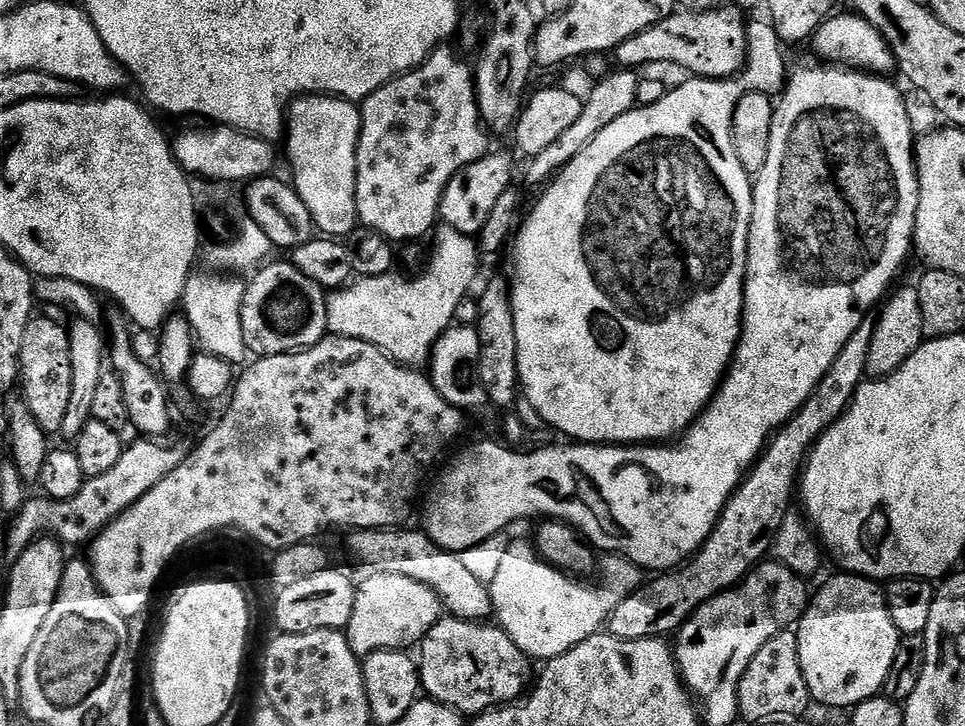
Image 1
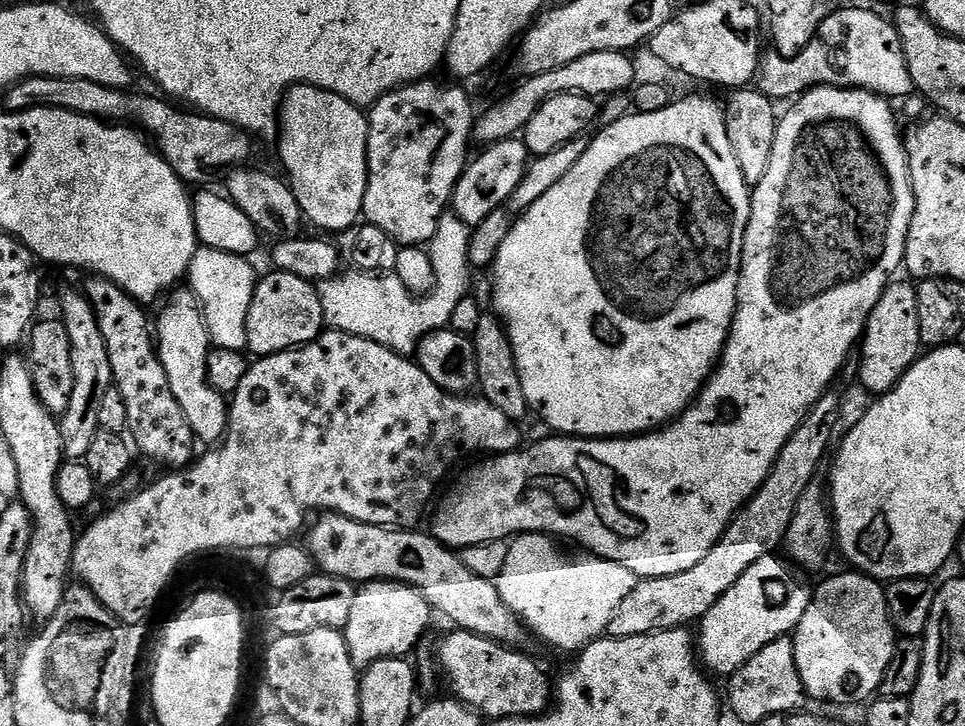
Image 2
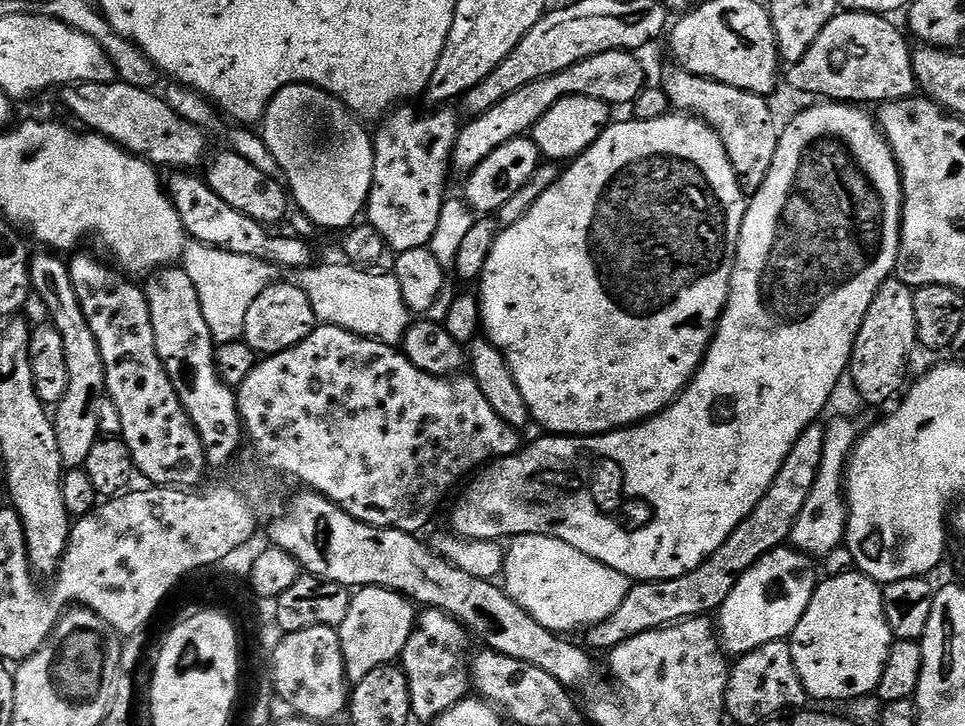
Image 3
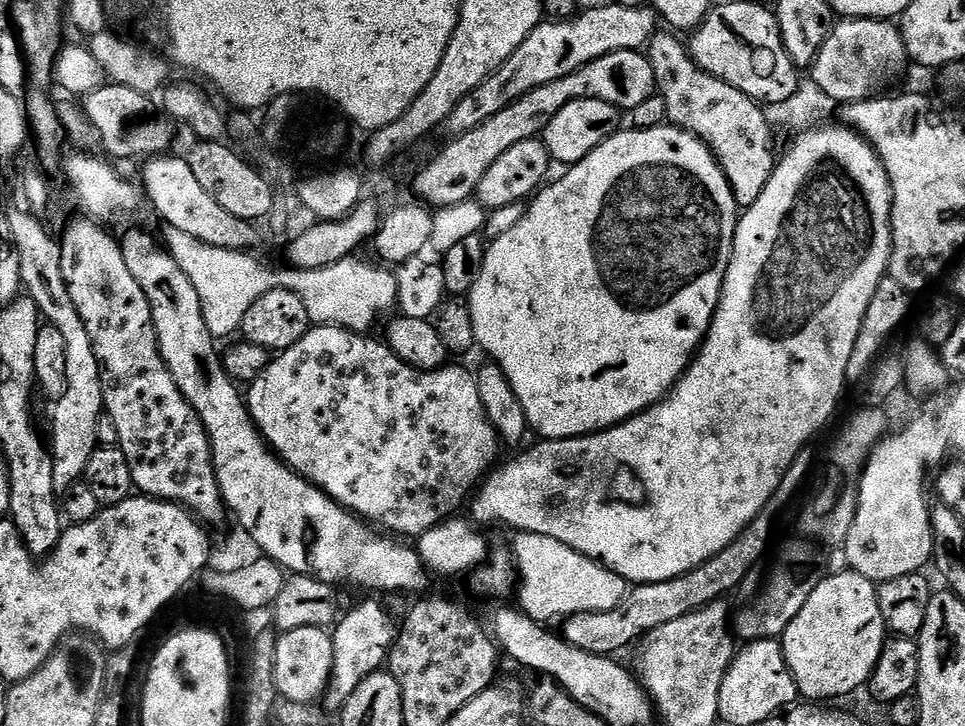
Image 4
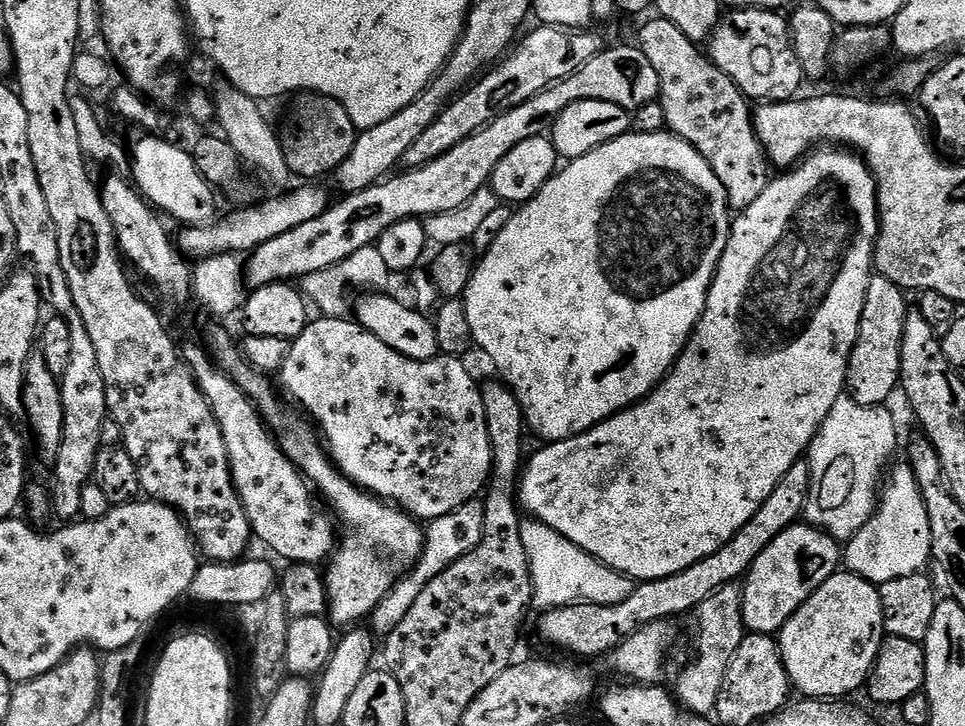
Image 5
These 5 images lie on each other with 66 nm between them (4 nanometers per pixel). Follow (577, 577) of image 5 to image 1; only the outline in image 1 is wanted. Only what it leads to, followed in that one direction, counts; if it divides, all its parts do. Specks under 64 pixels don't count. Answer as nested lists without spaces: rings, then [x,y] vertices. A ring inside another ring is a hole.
[[[519,538],[513,539],[512,545],[506,550],[503,561],[498,569],[498,575],[494,577],[494,582],[490,585],[490,591],[492,593],[492,611],[494,613],[494,620],[499,627],[503,628],[507,632],[508,636],[514,642],[514,646],[518,646],[518,650],[525,652],[529,660],[533,662],[547,662],[558,658],[562,654],[566,654],[570,650],[574,650],[574,646],[578,646],[582,642],[586,642],[586,638],[597,635],[605,627],[606,621],[609,616],[611,616],[612,611],[614,611],[617,606],[627,597],[632,595],[633,592],[637,591],[641,587],[642,579],[640,580],[640,575],[642,575],[641,569],[637,565],[633,564],[632,561],[624,559],[622,556],[615,554],[608,554],[599,561],[598,564],[598,577],[600,576],[600,585],[597,588],[587,588],[587,583],[581,582],[579,579],[573,578],[566,572],[560,572],[557,568],[552,567],[552,565],[547,564],[545,560],[541,560],[539,552],[536,551],[535,547],[531,543],[528,544],[524,540],[519,540]]]

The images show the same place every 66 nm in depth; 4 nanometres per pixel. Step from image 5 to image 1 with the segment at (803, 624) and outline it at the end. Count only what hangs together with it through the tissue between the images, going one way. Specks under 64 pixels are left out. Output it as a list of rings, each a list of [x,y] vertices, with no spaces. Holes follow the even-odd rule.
[[[839,575],[815,589],[794,631],[812,700],[851,710],[883,689],[902,637],[890,618],[883,591],[873,581],[866,576]]]

